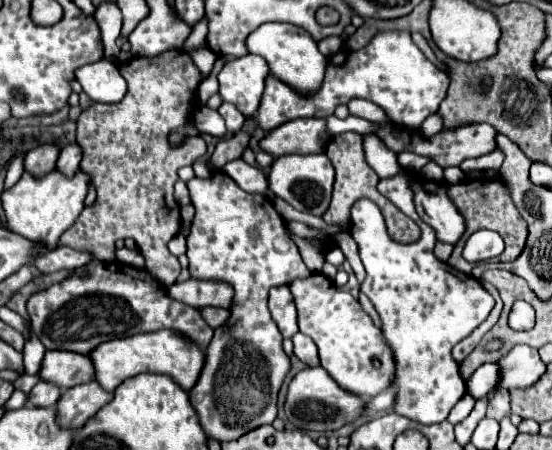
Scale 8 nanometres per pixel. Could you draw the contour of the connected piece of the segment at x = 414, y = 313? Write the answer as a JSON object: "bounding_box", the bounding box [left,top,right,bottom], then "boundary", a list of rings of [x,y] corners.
{"bounding_box":[350,174,494,424],"boundary":[[[398,174],[390,180],[378,182],[378,192],[386,196],[392,204],[398,204],[398,208],[410,216],[422,230],[422,236],[414,244],[398,244],[386,234],[384,218],[380,208],[372,200],[358,200],[352,206],[352,224],[350,234],[358,244],[358,254],[362,258],[362,264],[366,268],[366,278],[360,284],[360,290],[372,300],[374,308],[378,310],[382,318],[382,332],[388,340],[388,344],[394,350],[396,356],[396,380],[394,390],[398,394],[396,398],[396,412],[416,420],[420,424],[438,424],[446,420],[454,404],[466,394],[466,384],[458,372],[458,364],[452,358],[452,348],[472,334],[472,330],[486,320],[494,306],[494,298],[484,290],[484,286],[474,280],[472,276],[464,272],[456,272],[452,266],[446,266],[446,262],[440,262],[434,256],[434,244],[436,244],[436,232],[426,222],[420,220],[420,216],[414,210],[414,200],[410,192],[410,178],[404,174]]]}

